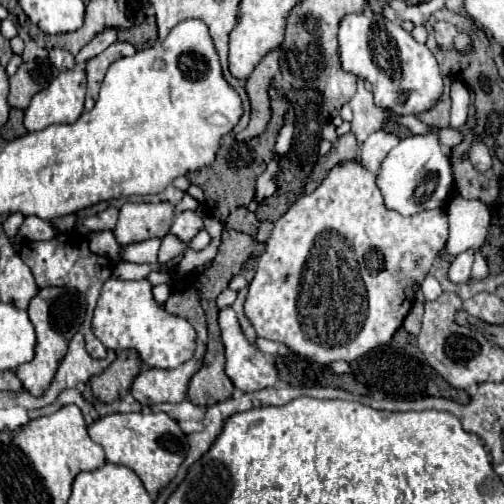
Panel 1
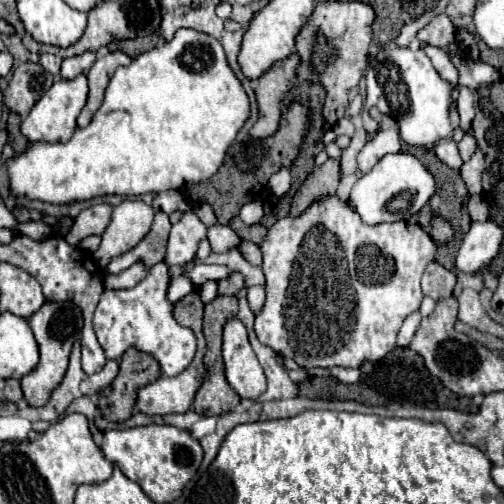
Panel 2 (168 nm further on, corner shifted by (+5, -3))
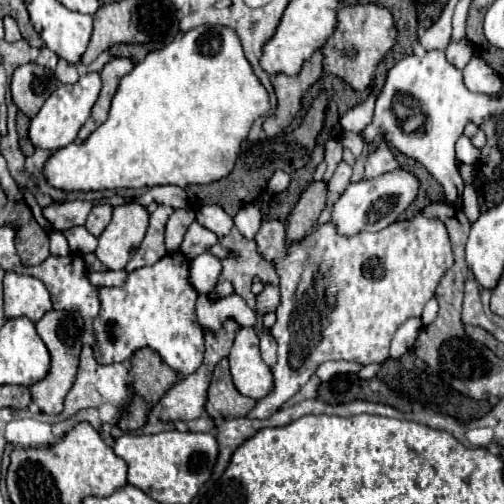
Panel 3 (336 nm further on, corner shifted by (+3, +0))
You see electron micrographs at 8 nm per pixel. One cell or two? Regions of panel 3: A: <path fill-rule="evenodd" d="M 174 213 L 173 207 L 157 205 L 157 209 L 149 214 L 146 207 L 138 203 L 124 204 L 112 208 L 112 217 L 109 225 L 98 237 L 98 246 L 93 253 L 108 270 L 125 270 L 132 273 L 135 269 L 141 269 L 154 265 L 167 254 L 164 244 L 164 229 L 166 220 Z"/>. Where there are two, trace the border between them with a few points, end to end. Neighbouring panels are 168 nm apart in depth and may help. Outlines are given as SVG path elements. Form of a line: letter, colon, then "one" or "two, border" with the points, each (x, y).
A: two, border (149, 214), (145, 234), (141, 243), (125, 264), (125, 269)

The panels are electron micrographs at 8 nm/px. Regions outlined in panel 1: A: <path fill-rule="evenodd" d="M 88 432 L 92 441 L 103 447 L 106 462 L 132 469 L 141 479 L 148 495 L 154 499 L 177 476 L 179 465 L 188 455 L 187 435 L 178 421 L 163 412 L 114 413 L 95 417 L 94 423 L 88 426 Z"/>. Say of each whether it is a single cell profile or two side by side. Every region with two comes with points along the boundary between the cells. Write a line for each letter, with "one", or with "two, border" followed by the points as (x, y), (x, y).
A: one

